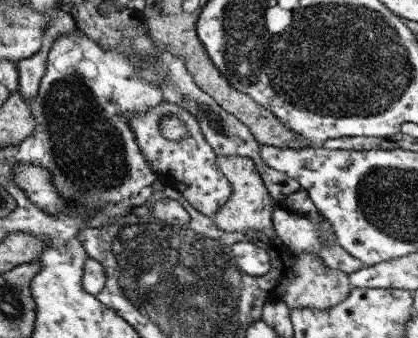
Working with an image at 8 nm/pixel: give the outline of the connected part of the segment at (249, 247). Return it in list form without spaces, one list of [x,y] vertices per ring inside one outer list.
[[[235,242],[231,244],[231,251],[235,261],[244,273],[256,276],[263,276],[271,268],[270,256],[253,242]]]

